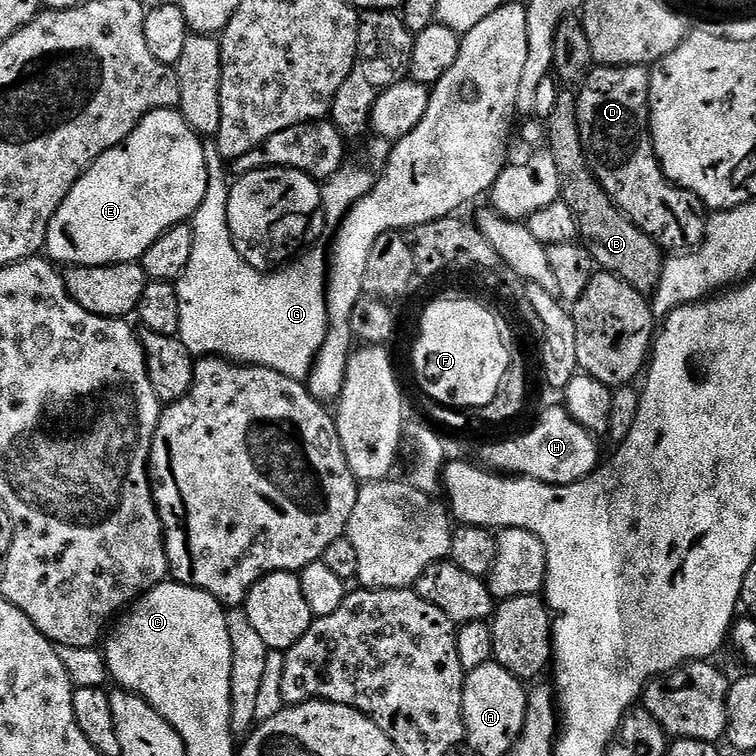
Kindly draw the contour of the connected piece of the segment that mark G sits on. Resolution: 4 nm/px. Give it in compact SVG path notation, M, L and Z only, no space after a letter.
M215 139L204 140L204 157L208 167L206 198L200 200L198 210L190 221L194 234L194 250L190 253L190 266L175 281L178 310L180 311L179 337L192 352L193 357L222 356L238 364L260 364L270 370L278 370L290 378L307 381L316 361L318 350L328 333L326 310L326 252L320 246L312 246L287 266L267 274L251 268L238 254L228 225L229 173L226 161L218 154Z

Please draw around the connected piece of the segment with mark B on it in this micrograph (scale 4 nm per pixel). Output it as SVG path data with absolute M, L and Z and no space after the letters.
M560 91L558 106L554 106L554 111L546 121L546 148L552 153L558 166L560 199L564 200L566 206L570 206L571 212L574 213L580 231L579 239L583 248L592 255L597 269L617 276L622 282L634 286L634 290L651 294L655 292L660 281L665 253L659 244L654 243L638 226L634 226L634 222L630 222L628 215L606 194L600 179L589 168L578 126L577 99L575 91Z

